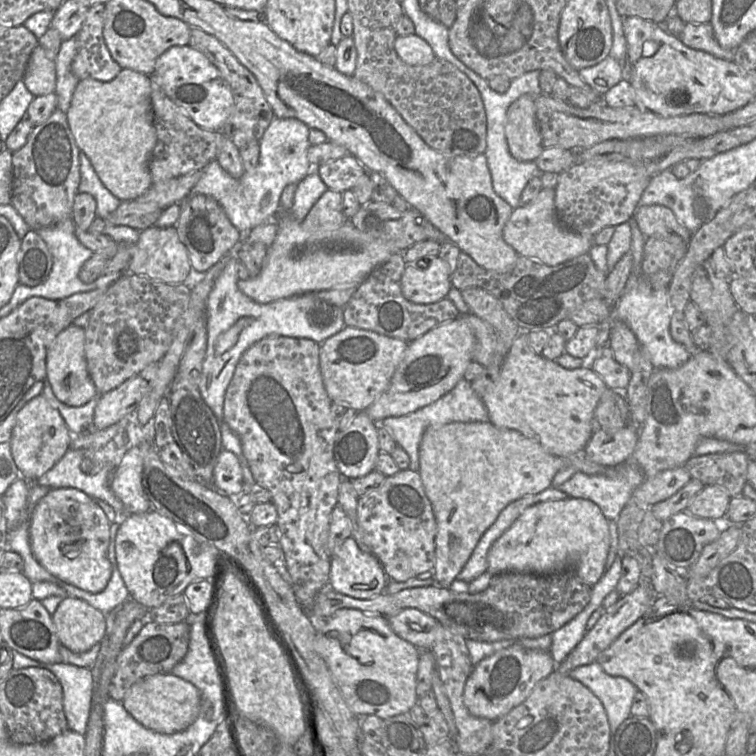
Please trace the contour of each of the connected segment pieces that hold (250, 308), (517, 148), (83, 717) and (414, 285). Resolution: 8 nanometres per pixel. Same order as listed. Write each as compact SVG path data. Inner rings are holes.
M234 251L228 257L207 299L205 309L207 351L198 388L203 401L219 421L222 449L231 451L239 459L243 472L243 492L249 492L255 480L242 454L238 436L223 421L225 393L242 354L254 343L269 335L307 338L321 344L340 332L346 325L343 317L344 308L328 304L315 294L295 295L266 304L255 302L238 286L236 270L238 261Z
M523 94L507 109L505 136L511 155L520 162L534 161L544 149L536 118L537 96Z
M13 651L13 669L38 667L49 670L62 687L62 703L68 728L85 735L90 715L94 682L90 668L67 663L41 663Z
M438 256L433 258L426 269L420 269L417 261L408 263L401 277L401 292L403 296L415 304L432 304L448 296L452 288L448 264Z

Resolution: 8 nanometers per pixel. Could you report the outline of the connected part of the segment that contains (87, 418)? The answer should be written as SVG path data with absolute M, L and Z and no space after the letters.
M44 381L44 387L41 394L53 408L59 411L72 435L79 435L89 432L92 429L94 410L99 400L99 396L95 396L85 405L70 407L63 404L55 397L48 381Z

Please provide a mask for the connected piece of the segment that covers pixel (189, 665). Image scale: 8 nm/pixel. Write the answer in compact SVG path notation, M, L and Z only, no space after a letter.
M207 609L199 614L190 614L185 621L190 626L188 650L185 657L173 667L170 673L197 687L202 694L204 709L211 700L221 699L221 712L224 714L221 682L207 627Z

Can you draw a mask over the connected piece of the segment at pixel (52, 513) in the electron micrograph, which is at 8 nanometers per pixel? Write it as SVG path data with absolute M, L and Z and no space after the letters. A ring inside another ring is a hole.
M75 488L51 489L31 514L29 536L35 559L50 574L93 594L105 589L112 574L107 557L110 522L90 496Z

